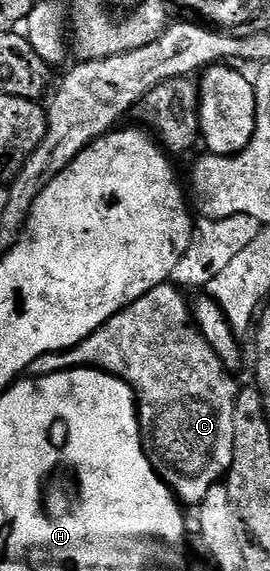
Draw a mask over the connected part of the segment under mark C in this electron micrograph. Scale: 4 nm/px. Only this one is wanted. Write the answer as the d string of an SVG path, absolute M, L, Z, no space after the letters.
M172 283L154 287L146 295L115 313L106 324L98 327L98 331L94 331L73 349L47 353L34 359L27 372L34 377L45 377L51 373L61 373L64 369L87 367L122 378L136 397L140 434L144 437L144 449L148 452L150 463L185 506L196 507L202 499L206 499L206 491L210 491L210 487L221 484L232 465L238 384L228 374L229 366L200 333L193 310L184 302L183 295L185 296Z

